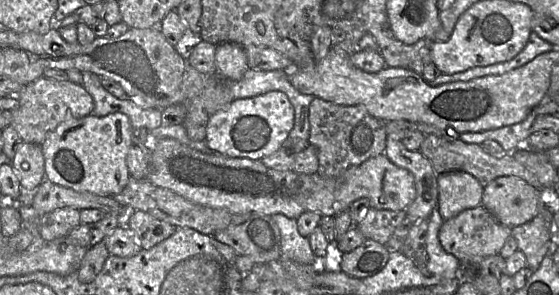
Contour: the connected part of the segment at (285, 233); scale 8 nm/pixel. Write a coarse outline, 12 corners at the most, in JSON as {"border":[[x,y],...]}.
{"border":[[270,216],[280,231],[281,257],[315,263],[309,241],[296,219]]}

